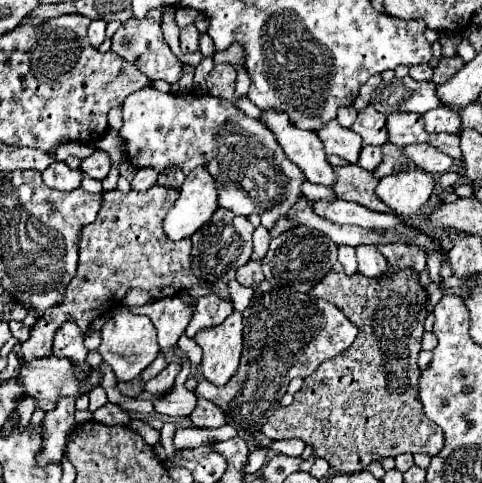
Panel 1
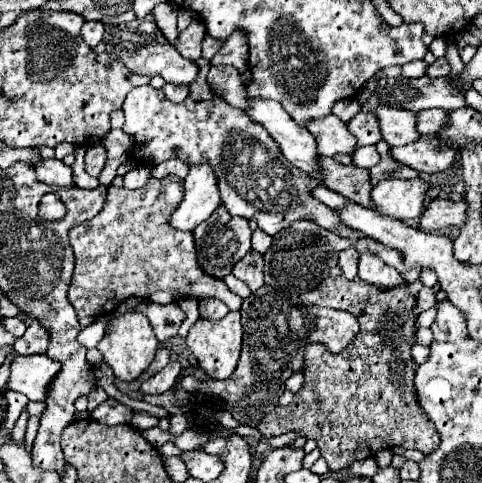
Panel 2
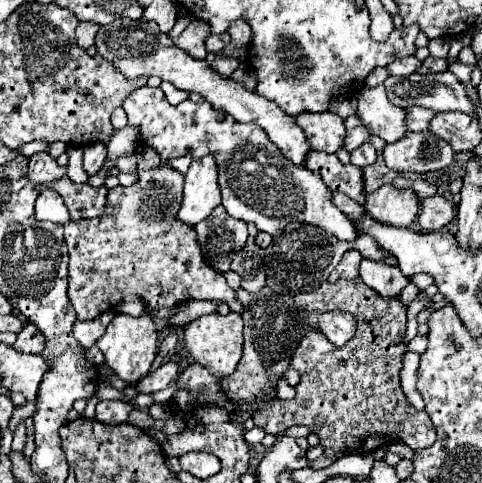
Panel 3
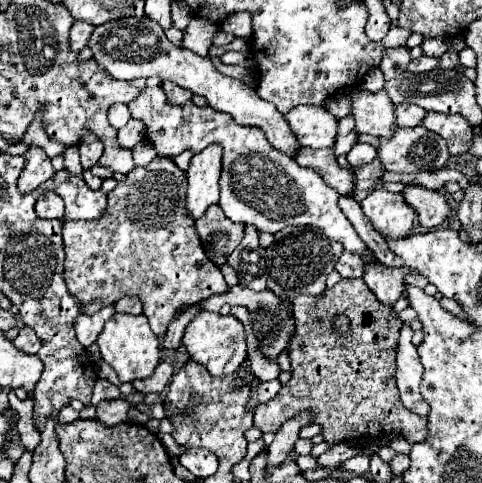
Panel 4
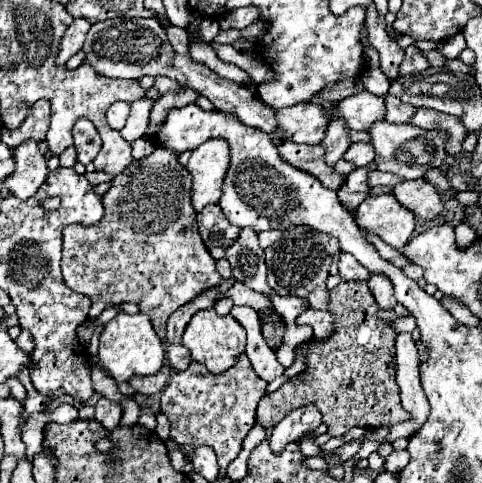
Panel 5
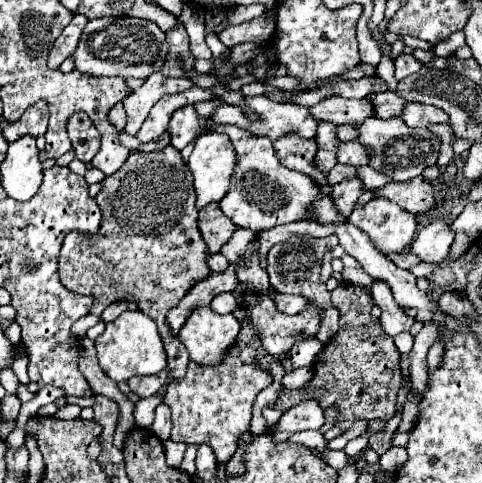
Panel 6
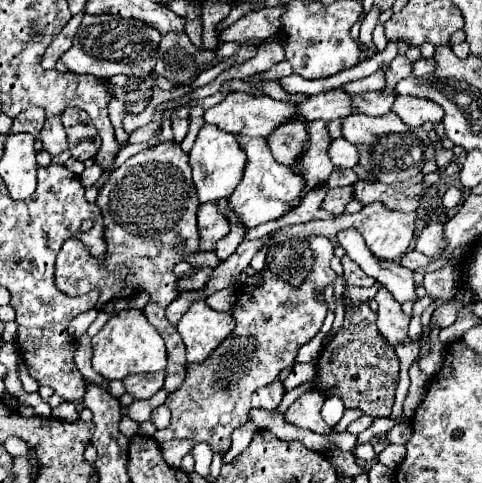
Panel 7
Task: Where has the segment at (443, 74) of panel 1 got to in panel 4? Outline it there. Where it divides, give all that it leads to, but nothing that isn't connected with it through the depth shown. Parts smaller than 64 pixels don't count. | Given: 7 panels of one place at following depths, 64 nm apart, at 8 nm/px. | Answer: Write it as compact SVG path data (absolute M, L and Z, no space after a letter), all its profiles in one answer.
M422 56L418 60L412 60L408 66L408 72L430 72L440 68L440 60L438 58L430 58L430 56Z

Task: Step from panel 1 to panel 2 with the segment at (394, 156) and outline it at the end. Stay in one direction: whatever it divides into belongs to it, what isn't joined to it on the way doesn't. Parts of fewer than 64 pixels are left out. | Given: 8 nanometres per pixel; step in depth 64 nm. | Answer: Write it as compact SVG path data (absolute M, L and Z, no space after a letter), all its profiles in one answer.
M380 140L380 142L376 144L376 148L381 158L380 162L369 170L372 184L378 184L380 180L390 178L392 174L396 174L396 172L402 170L402 164L396 164L396 162L390 160L390 146L388 146L384 140Z

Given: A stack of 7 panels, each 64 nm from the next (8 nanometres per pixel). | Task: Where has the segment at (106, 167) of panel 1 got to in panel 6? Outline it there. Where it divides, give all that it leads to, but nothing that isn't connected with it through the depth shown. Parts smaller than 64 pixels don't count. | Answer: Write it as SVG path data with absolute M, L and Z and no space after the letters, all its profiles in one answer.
M76 112L68 120L68 134L72 140L72 148L76 152L76 158L88 164L100 150L100 134L96 126L84 112Z

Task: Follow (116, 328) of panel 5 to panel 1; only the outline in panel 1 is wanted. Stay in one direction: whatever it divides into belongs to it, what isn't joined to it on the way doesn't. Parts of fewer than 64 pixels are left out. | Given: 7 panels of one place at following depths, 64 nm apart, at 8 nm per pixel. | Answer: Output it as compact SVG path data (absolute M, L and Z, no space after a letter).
M128 310L114 314L100 330L100 338L102 338L102 344L98 346L98 352L102 360L114 370L118 380L134 380L146 366L154 362L154 358L160 352L160 346L156 340L156 328L148 320L148 316L138 316Z

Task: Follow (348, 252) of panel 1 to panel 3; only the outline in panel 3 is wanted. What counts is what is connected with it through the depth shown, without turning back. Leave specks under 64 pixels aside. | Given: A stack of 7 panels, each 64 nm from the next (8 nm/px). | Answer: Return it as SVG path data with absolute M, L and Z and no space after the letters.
M348 250L348 252L342 256L342 260L340 260L338 268L336 268L338 274L340 274L340 278L346 278L346 280L358 278L358 266L360 266L360 262L362 262L360 252Z

